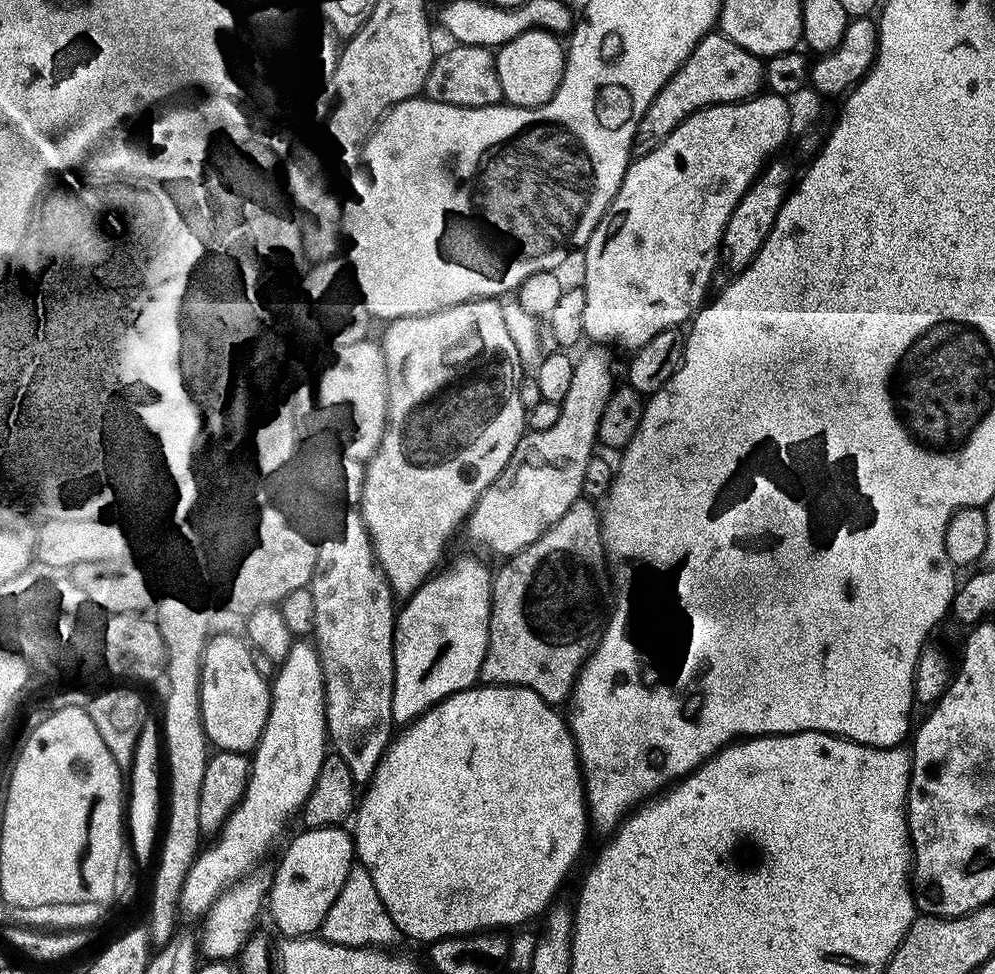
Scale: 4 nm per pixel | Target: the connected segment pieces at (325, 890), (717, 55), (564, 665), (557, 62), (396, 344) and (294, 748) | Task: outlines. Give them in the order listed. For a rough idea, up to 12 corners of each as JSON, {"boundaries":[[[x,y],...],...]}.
{"boundaries":[[[305,827],[270,876],[272,920],[308,938],[354,865],[343,827]],[[713,30],[658,100],[683,118],[743,102],[764,83],[761,57]],[[581,498],[492,582],[480,680],[560,706],[614,596]],[[533,30],[496,52],[504,100],[536,108],[558,90],[566,48]],[[499,299],[391,321],[362,515],[397,597],[526,431]],[[293,643],[240,805],[180,908],[205,915],[303,809],[330,748],[319,651]]]}

